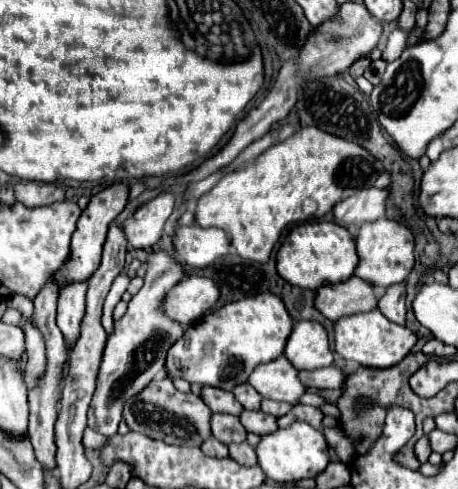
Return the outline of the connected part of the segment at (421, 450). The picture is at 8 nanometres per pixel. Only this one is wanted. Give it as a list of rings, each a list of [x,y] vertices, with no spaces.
[[[421,436],[421,440],[415,444],[415,452],[417,452],[417,458],[421,462],[427,462],[427,458],[431,454],[431,446],[429,446],[429,438],[427,436]]]

